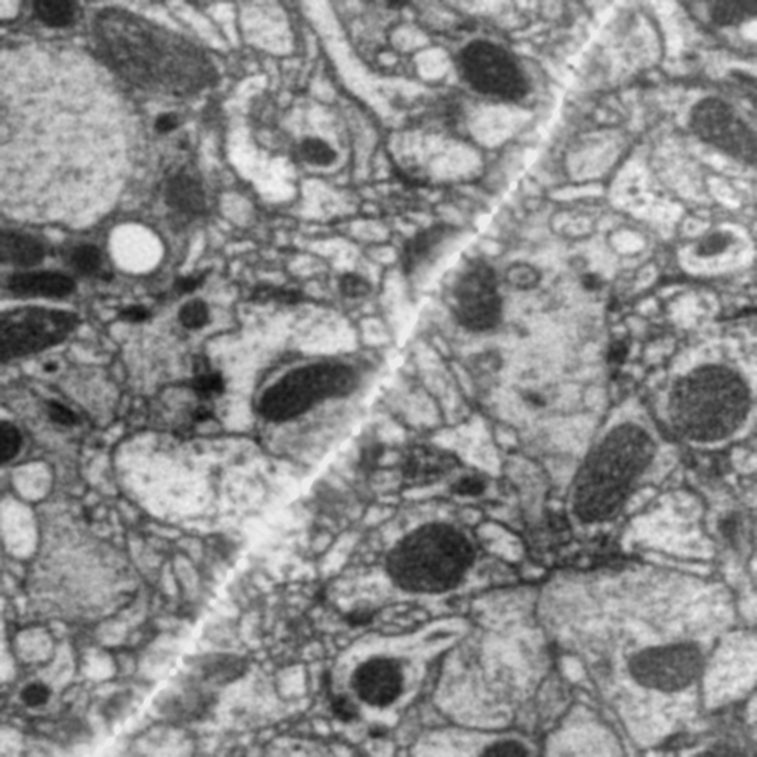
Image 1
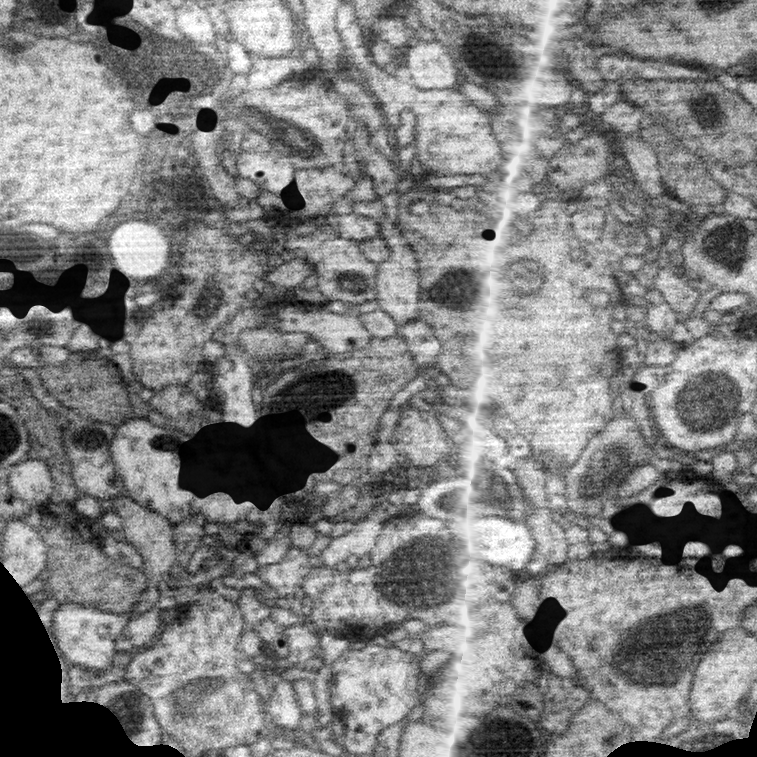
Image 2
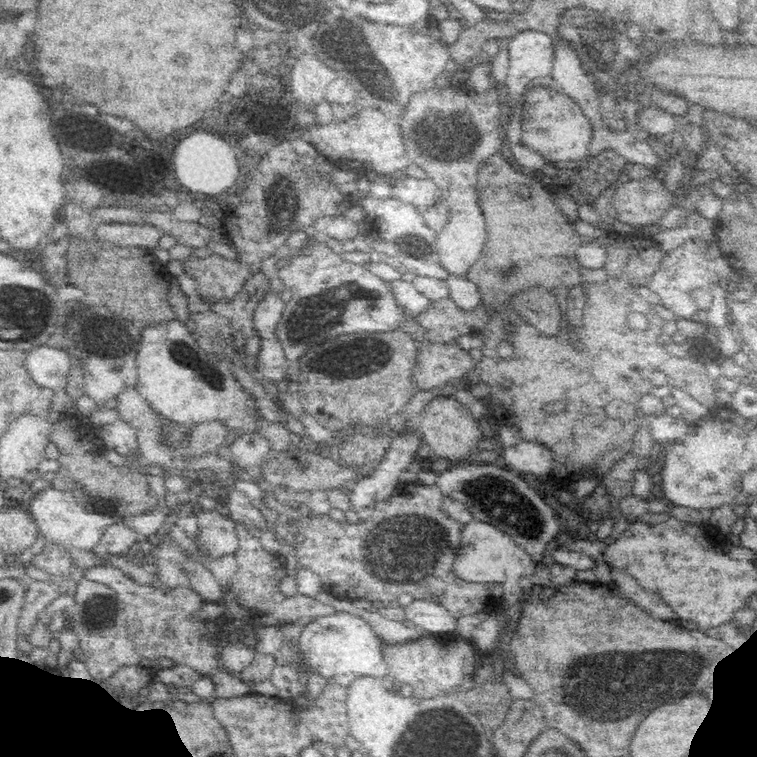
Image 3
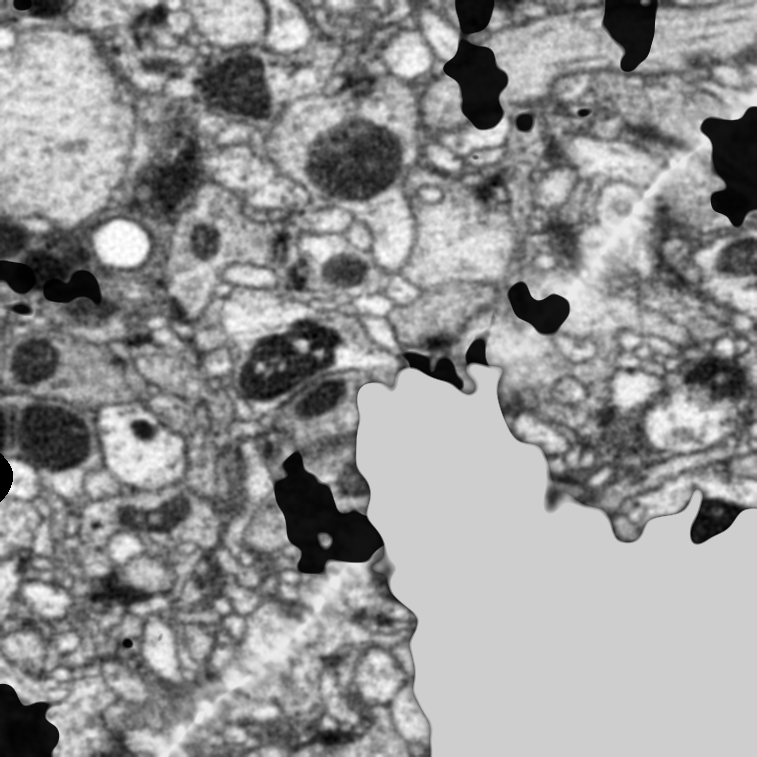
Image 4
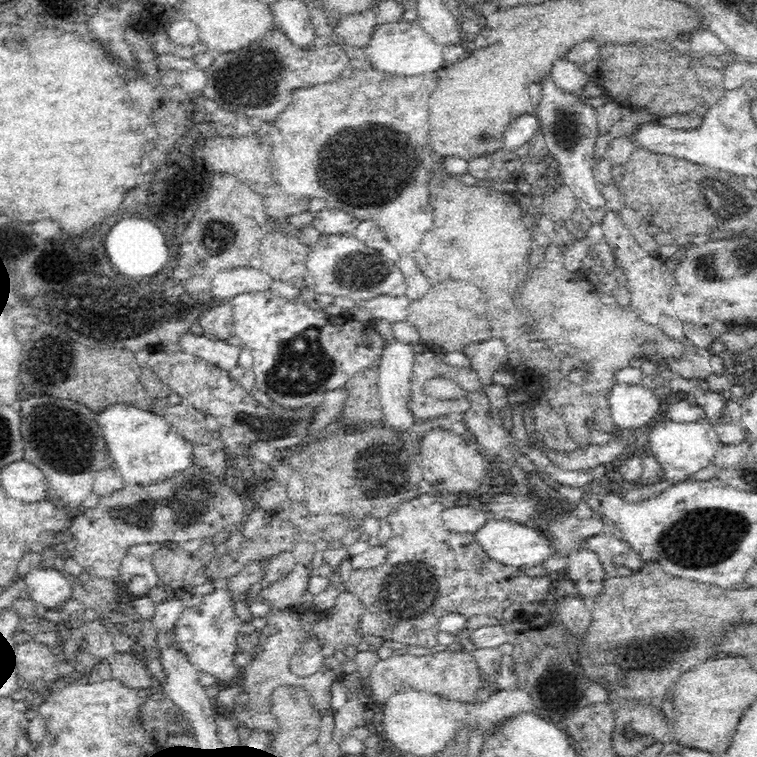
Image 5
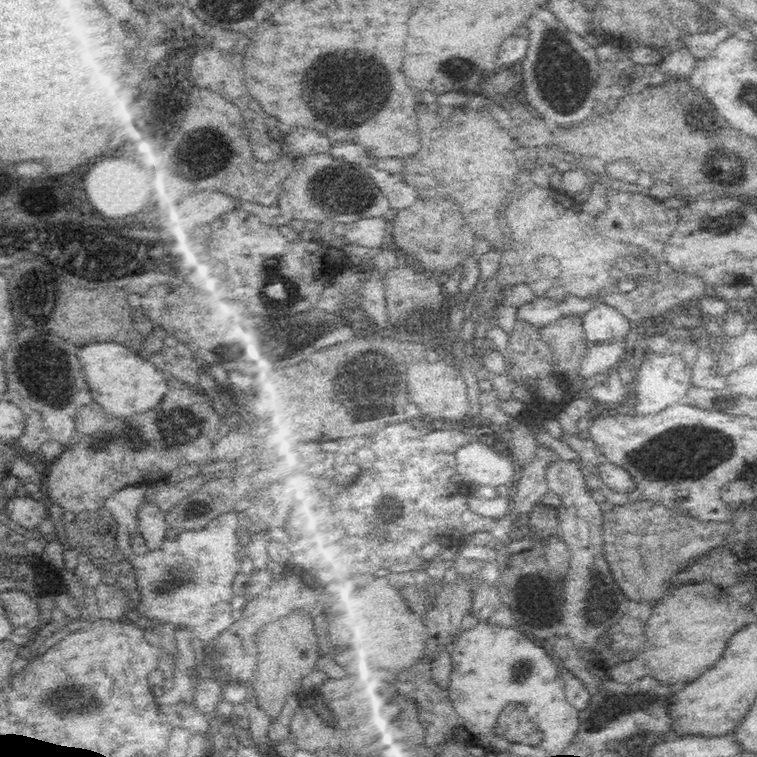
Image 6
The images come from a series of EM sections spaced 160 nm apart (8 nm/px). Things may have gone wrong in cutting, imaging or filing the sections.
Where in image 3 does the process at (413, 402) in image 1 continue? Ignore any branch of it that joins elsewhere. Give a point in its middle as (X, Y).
(449, 430)

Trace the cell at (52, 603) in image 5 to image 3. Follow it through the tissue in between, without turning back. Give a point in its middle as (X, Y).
(62, 521)

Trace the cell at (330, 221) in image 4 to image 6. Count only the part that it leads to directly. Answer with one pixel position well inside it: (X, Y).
(303, 141)

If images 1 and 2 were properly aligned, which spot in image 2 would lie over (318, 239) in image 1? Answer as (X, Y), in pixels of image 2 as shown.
(321, 242)

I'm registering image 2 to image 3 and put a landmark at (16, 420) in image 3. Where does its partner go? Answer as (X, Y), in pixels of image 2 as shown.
(6, 539)

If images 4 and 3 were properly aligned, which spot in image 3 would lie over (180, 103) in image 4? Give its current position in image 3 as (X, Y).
(289, 39)

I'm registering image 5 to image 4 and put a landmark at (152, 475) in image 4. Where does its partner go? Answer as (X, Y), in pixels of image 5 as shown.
(166, 481)

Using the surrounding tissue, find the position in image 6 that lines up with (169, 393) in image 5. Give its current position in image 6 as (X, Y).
(156, 335)

